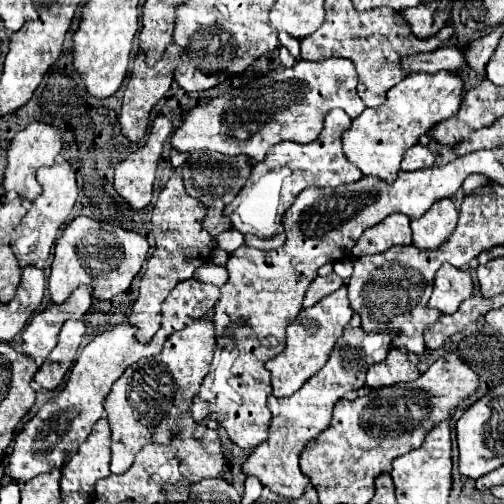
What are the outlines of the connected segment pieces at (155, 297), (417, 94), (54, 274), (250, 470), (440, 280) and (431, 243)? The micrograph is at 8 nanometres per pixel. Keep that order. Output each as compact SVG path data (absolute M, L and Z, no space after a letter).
M174 174L168 180L166 186L160 190L158 200L152 208L152 234L156 240L154 252L146 262L146 272L140 280L140 294L134 300L130 308L128 322L136 328L136 340L150 342L156 330L160 328L160 304L166 300L166 296L174 290L174 286L182 280L192 278L196 264L206 264L212 256L212 250L216 248L216 242L210 238L206 230L202 230L202 218L206 216L206 208L202 204L188 196L182 184L182 176Z
M422 72L406 76L388 92L382 106L366 108L358 118L352 120L352 126L342 134L344 156L366 176L378 176L386 182L394 182L404 152L418 144L418 138L428 134L434 124L454 116L460 110L464 86L462 72Z
M86 216L74 218L54 248L54 262L48 278L50 300L54 304L62 304L80 284L90 284L96 300L112 300L130 288L134 276L142 268L142 262L146 260L148 248L146 238L136 232L112 226L108 222L96 222Z
M348 328L342 338L338 338L338 344L334 346L334 352L330 354L330 360L322 368L322 372L314 374L294 396L288 398L274 398L268 396L268 408L272 412L272 424L270 424L270 438L266 444L260 444L252 450L248 460L242 466L242 472L246 476L256 476L262 486L270 488L272 492L286 496L286 498L298 498L304 494L304 488L308 486L308 478L300 470L300 454L304 452L306 444L318 438L320 432L324 432L330 424L334 404L342 400L342 396L348 390L358 390L366 386L366 372L372 364L382 362L392 348L394 332L388 334L366 334L362 328Z
M442 264L434 278L434 292L428 302L430 308L440 310L442 314L454 314L468 296L472 296L472 278L470 272L454 268L452 264Z
M450 198L438 200L438 204L434 204L434 208L430 208L430 212L420 216L418 220L412 220L412 224L410 224L412 232L414 232L412 244L422 250L438 248L456 228L456 220L458 220L458 212L456 212L452 200Z

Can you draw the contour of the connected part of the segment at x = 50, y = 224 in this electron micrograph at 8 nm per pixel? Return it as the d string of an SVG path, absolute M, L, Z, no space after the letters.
M58 160L56 164L52 164L48 168L40 168L38 170L38 182L42 186L42 194L32 202L32 208L22 218L20 226L16 228L16 232L12 236L12 244L10 244L18 262L20 262L20 268L26 268L26 266L38 266L40 268L48 260L50 248L56 242L60 228L70 218L72 208L74 208L76 198L78 198L78 192L80 192L76 186L74 170L70 168L70 164L66 160Z

